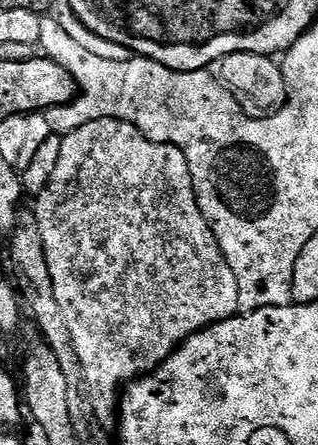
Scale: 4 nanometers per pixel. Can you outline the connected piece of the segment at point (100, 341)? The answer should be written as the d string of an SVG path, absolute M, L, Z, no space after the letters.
M111 117L89 122L71 131L62 136L61 143L58 167L48 188L39 196L41 210L37 213L35 226L45 241L47 267L50 268L51 283L55 287L55 300L59 303L59 311L63 311L63 319L67 319L71 343L75 343L72 356L81 364L83 385L93 385L93 393L97 393L97 397L109 397L109 393L120 394L123 387L160 369L177 352L177 348L200 329L206 329L217 321L225 321L228 317L238 316L241 309L239 283L223 255L209 221L201 213L183 151L179 151L174 145L160 145L149 141L140 129L136 129L128 121L118 121Z

